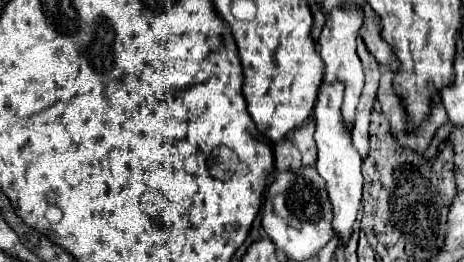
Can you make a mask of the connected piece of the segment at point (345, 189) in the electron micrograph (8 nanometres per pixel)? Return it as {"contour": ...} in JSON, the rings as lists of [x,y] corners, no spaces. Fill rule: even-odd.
{"contour":[[[335,82],[335,84],[323,84],[319,88],[319,100],[315,106],[315,120],[317,120],[317,130],[315,130],[315,142],[317,142],[317,172],[327,184],[329,200],[333,204],[333,230],[335,234],[341,236],[343,242],[349,240],[357,212],[359,212],[359,202],[361,202],[361,188],[363,188],[363,176],[361,176],[361,158],[359,152],[353,146],[351,140],[351,130],[353,124],[345,124],[341,120],[341,104],[343,104],[343,90],[345,84]]]}

